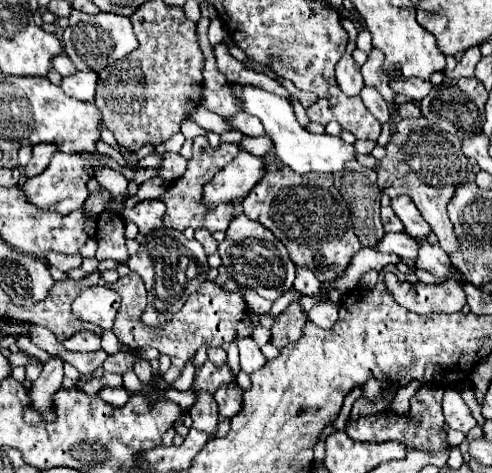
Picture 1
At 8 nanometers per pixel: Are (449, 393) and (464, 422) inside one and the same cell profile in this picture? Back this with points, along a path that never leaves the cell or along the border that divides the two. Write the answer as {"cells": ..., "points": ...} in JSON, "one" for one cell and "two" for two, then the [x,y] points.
{"cells":"one","points":[[459,408]]}

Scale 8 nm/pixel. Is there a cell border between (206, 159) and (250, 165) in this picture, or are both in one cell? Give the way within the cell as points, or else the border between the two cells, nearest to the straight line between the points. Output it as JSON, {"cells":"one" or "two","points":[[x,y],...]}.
{"cells":"two","points":[[201,199],[203,187],[208,182],[211,182],[212,178],[226,164],[232,162],[241,150]]}

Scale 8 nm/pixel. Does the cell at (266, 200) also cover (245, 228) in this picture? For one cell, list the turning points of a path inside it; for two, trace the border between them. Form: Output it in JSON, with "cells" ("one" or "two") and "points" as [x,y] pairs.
{"cells":"two","points":[[242,211],[248,215],[248,218],[263,224],[270,232],[276,235],[276,238],[287,248],[290,260],[297,267]]}

